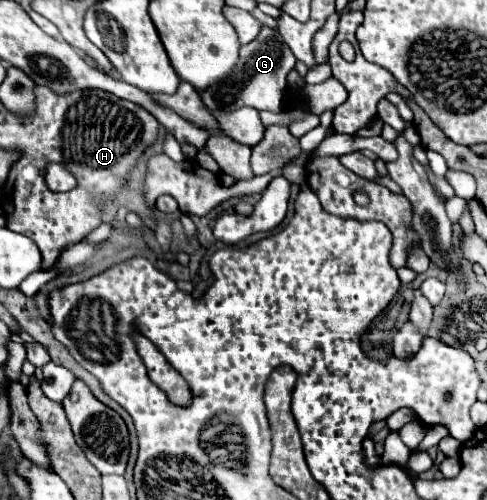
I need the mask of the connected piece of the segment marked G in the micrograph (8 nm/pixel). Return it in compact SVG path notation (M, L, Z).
M263 26L261 34L241 46L237 66L233 68L233 74L229 78L223 78L221 82L209 86L209 90L201 92L201 100L209 110L237 110L243 106L251 106L255 110L269 110L269 112L281 112L283 110L283 94L287 88L287 74L295 68L297 58L285 46L285 40L281 34L273 28Z

